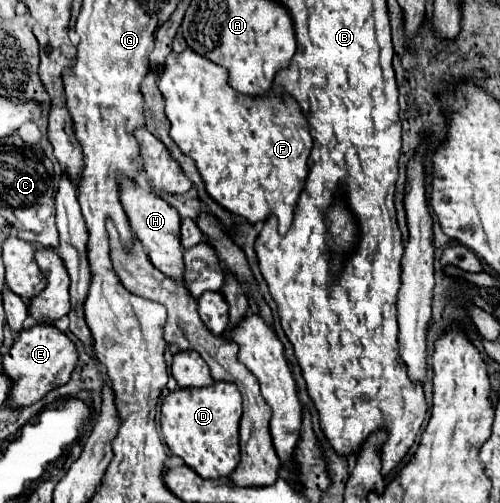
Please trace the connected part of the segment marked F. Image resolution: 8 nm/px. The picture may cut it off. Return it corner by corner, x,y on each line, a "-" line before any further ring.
191,49
183,53
171,53
165,61
165,71
159,79
159,91
165,99
165,113
171,121
171,137
179,149
195,161
195,167
205,183
205,189
213,201
217,201
225,211
243,217
251,225
265,221
267,217
277,217
279,235
283,237
293,219
293,209
307,177
307,159
311,151
311,135
305,115
291,97
279,97
271,93
269,97
249,97
235,91
227,83
227,69
195,55

